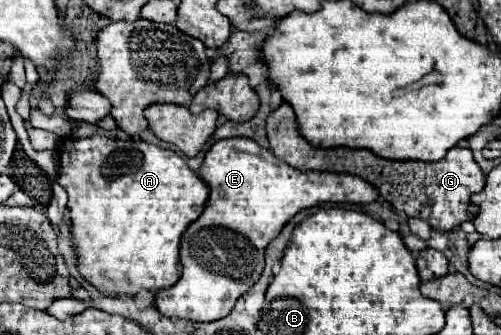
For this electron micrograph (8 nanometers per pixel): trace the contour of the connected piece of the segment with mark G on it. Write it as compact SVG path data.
M281 104L267 120L267 138L269 138L269 144L271 144L271 150L273 154L287 162L291 168L299 170L299 172L309 172L309 170L317 170L317 172L345 172L345 174L355 174L363 180L367 180L371 186L375 186L379 190L379 194L399 212L407 214L407 216L413 216L413 218L423 218L431 224L433 230L439 230L439 232L449 232L453 228L457 228L459 224L467 222L467 220L473 220L477 216L477 210L471 202L469 202L469 196L475 194L475 192L481 192L485 188L485 176L479 168L479 164L473 160L473 154L469 148L451 148L447 152L447 156L439 162L417 162L417 160L411 160L411 162L393 162L393 160L385 160L385 158L379 158L375 156L373 152L369 150L353 150L353 148L315 148L311 146L305 138L301 138L297 126L295 126L295 114L291 110L289 104Z

